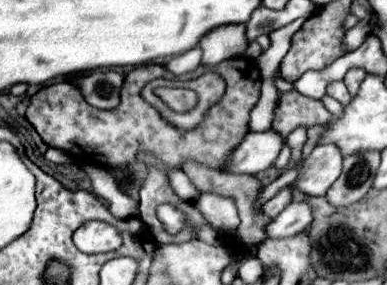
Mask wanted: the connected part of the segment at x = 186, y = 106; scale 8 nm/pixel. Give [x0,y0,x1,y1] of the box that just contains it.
[156,88,196,110]

